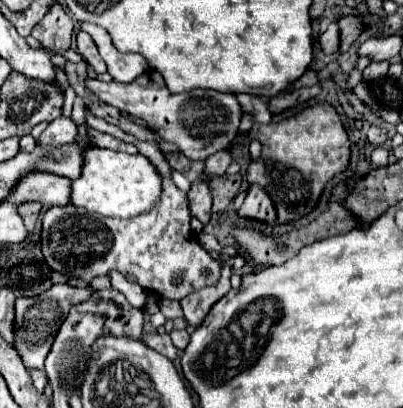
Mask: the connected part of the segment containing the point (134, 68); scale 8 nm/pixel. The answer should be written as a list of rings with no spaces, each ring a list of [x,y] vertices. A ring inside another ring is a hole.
[[[82,23],[82,29],[86,33],[90,33],[90,37],[94,39],[94,43],[98,45],[98,51],[102,55],[102,59],[108,65],[108,73],[112,75],[114,81],[118,83],[132,83],[136,77],[140,77],[142,73],[148,71],[148,63],[146,59],[142,59],[142,55],[134,55],[134,53],[120,53],[110,35],[94,25],[94,23]]]

